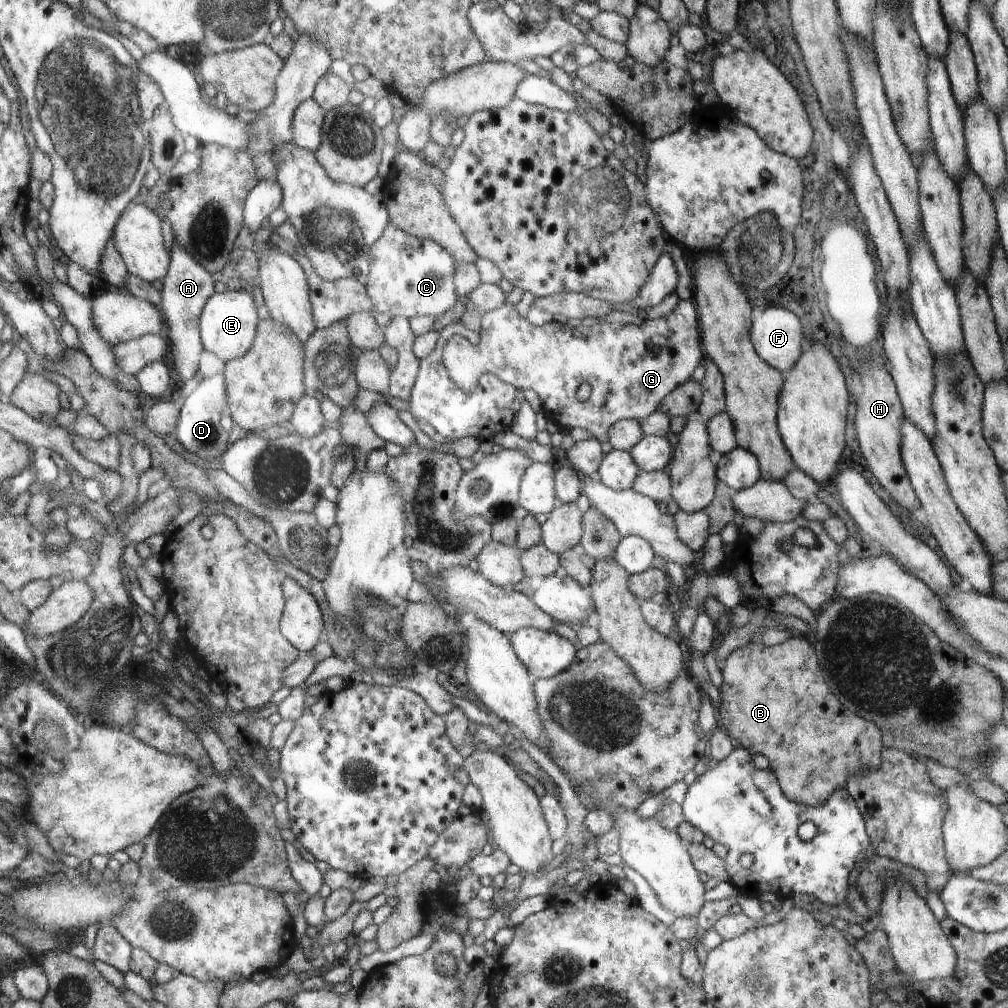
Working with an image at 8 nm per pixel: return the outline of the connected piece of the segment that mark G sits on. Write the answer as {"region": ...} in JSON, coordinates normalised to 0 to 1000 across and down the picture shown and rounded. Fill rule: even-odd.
{"region":[[[675,297],[675,301],[671,304],[670,308],[667,308],[667,311],[664,311],[662,313],[655,316],[643,316],[640,314],[635,323],[627,321],[620,323],[619,321],[613,320],[604,321],[600,317],[595,316],[589,323],[579,324],[576,322],[574,325],[567,325],[563,320],[556,321],[556,319],[550,318],[545,321],[540,321],[540,323],[531,324],[527,322],[522,315],[516,314],[511,306],[512,304],[501,301],[499,304],[496,304],[496,306],[479,312],[474,343],[470,344],[466,339],[462,338],[461,334],[450,333],[444,338],[444,341],[442,341],[442,345],[439,349],[439,359],[446,377],[448,377],[449,381],[452,382],[454,386],[457,386],[458,390],[470,389],[470,387],[473,387],[475,376],[479,372],[482,370],[490,371],[492,374],[496,374],[501,381],[506,381],[509,382],[510,385],[514,385],[514,388],[529,388],[538,399],[538,408],[542,412],[542,415],[551,422],[554,422],[556,427],[567,428],[569,425],[579,425],[589,433],[591,438],[600,438],[603,438],[604,427],[610,420],[613,420],[618,416],[635,418],[648,412],[662,392],[669,389],[671,385],[676,384],[679,379],[683,380],[685,373],[687,373],[687,369],[688,369],[690,363],[696,359],[696,345],[694,345],[694,331],[692,331],[693,314],[690,313],[691,308],[688,308],[687,302],[687,299],[679,299]],[[580,379],[587,384],[587,391],[585,391],[585,395],[583,395],[581,399],[577,399],[577,397],[573,397],[573,386],[576,381],[579,381]]]}

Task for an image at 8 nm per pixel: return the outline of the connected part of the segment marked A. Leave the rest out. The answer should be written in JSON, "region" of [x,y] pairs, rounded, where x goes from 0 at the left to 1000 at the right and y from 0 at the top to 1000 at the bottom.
{"region":[[[176,239],[171,256],[168,272],[163,278],[160,304],[163,307],[163,317],[169,326],[169,350],[172,352],[174,366],[180,378],[184,379],[193,376],[198,370],[198,357],[204,346],[199,329],[199,314],[210,294],[215,292],[215,281],[210,272],[184,245],[177,243]]]}

